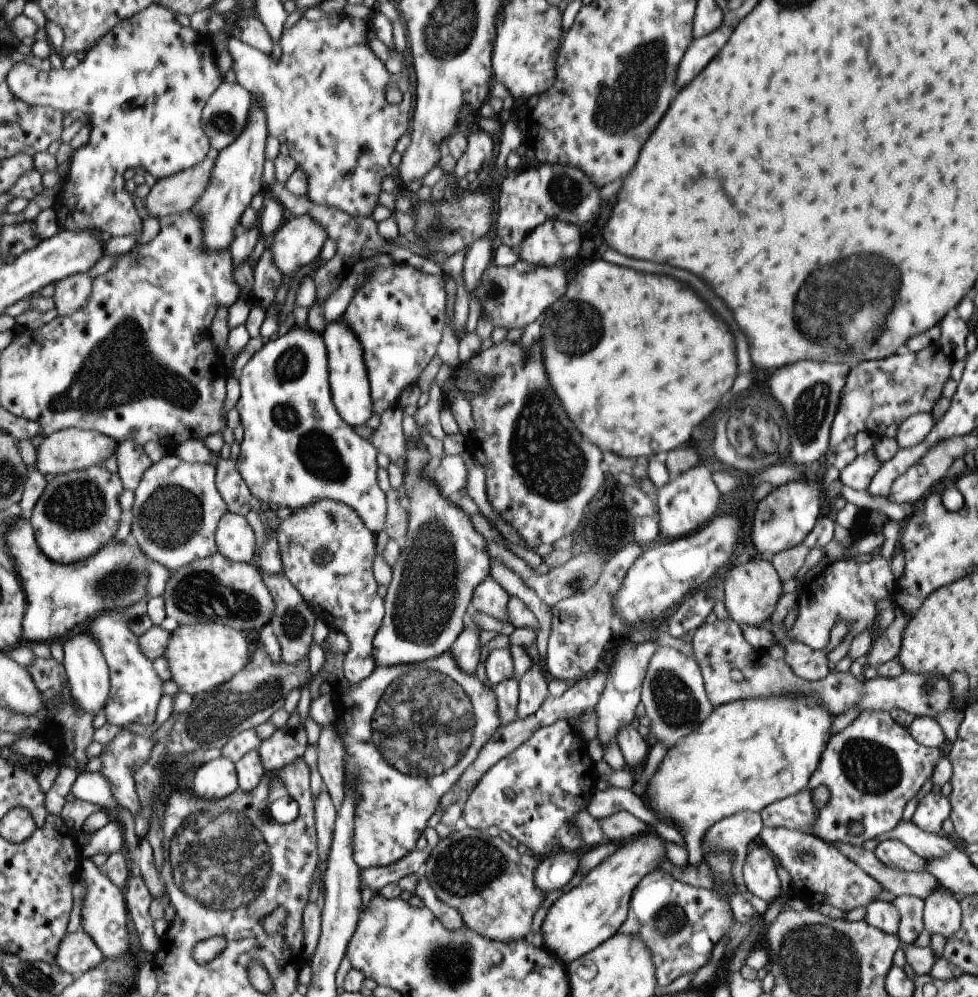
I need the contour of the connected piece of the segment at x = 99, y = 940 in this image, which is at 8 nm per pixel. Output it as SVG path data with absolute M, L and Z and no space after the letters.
M81 858L77 879L83 882L83 888L85 888L79 910L80 927L89 935L105 959L117 958L117 956L127 954L129 942L125 929L127 912L122 897L123 891L111 884L109 879L99 872L90 859Z

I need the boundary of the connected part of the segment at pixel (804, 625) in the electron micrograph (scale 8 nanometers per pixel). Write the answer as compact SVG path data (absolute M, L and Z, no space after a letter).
M839 559L830 562L821 572L811 579L804 580L796 590L796 617L790 629L783 628L782 622L773 625L770 620L763 621L760 626L772 634L775 644L801 643L811 650L821 651L827 644L829 633L836 620L845 619L850 622L845 638L826 653L826 658L835 664L847 654L852 638L866 629L873 630L876 624L877 608L875 602L893 594L897 580L891 575L886 562L872 561L863 564L854 559Z

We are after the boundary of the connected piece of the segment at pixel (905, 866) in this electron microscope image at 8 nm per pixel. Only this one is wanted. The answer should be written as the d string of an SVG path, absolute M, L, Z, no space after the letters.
M885 839L878 842L873 854L879 862L882 862L890 869L913 871L914 873L923 873L926 870L926 860L917 856L897 839Z

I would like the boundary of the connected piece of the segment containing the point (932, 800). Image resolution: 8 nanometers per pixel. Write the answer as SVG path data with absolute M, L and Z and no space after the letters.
M929 791L918 801L910 821L923 832L937 834L943 820L950 816L950 799Z

